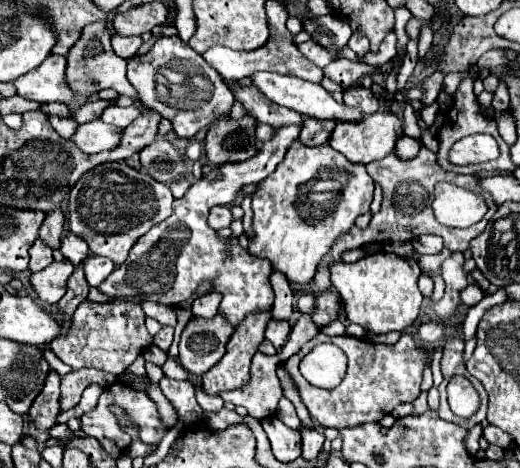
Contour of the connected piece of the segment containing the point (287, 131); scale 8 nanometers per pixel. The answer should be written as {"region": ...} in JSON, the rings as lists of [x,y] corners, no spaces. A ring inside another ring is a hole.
{"region":[[[282,126],[272,128],[272,138],[266,140],[260,152],[246,162],[224,164],[220,166],[220,180],[208,182],[198,180],[190,186],[190,190],[174,200],[174,212],[164,222],[150,228],[130,250],[126,262],[118,266],[108,280],[104,280],[98,290],[108,296],[116,296],[116,292],[136,292],[128,296],[140,296],[142,300],[160,302],[166,306],[176,306],[188,300],[202,280],[212,278],[212,290],[224,294],[220,302],[220,312],[230,320],[232,326],[238,326],[246,314],[258,310],[270,310],[274,304],[274,292],[268,282],[272,272],[272,264],[264,258],[256,258],[240,248],[238,240],[232,240],[230,252],[226,248],[228,238],[218,238],[212,228],[206,228],[206,216],[216,204],[230,204],[244,184],[258,184],[266,176],[270,176],[276,166],[282,162],[286,150],[298,138],[300,126]]]}

